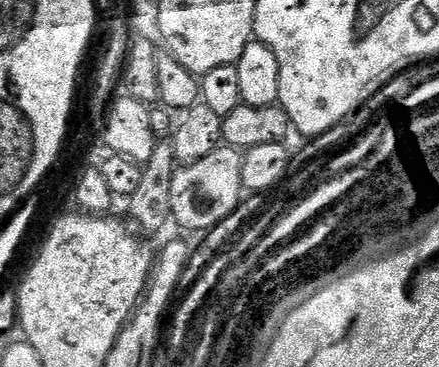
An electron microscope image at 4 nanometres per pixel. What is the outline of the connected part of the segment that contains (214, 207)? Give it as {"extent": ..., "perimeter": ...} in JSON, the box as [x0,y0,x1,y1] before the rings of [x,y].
{"extent":[171,144,243,232],"perimeter":[[[224,144],[203,156],[203,160],[178,165],[175,180],[171,182],[172,221],[185,230],[207,232],[215,228],[215,224],[227,220],[243,200],[242,169],[242,151]]]}

